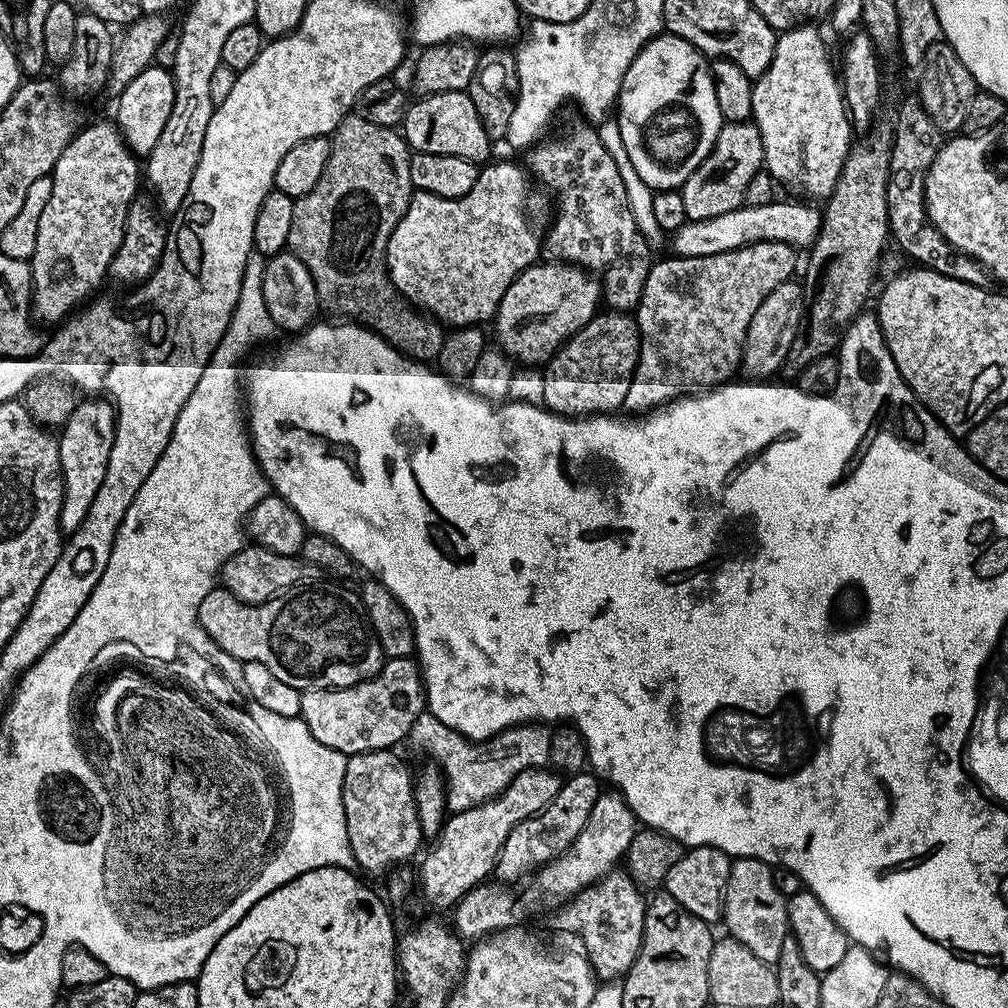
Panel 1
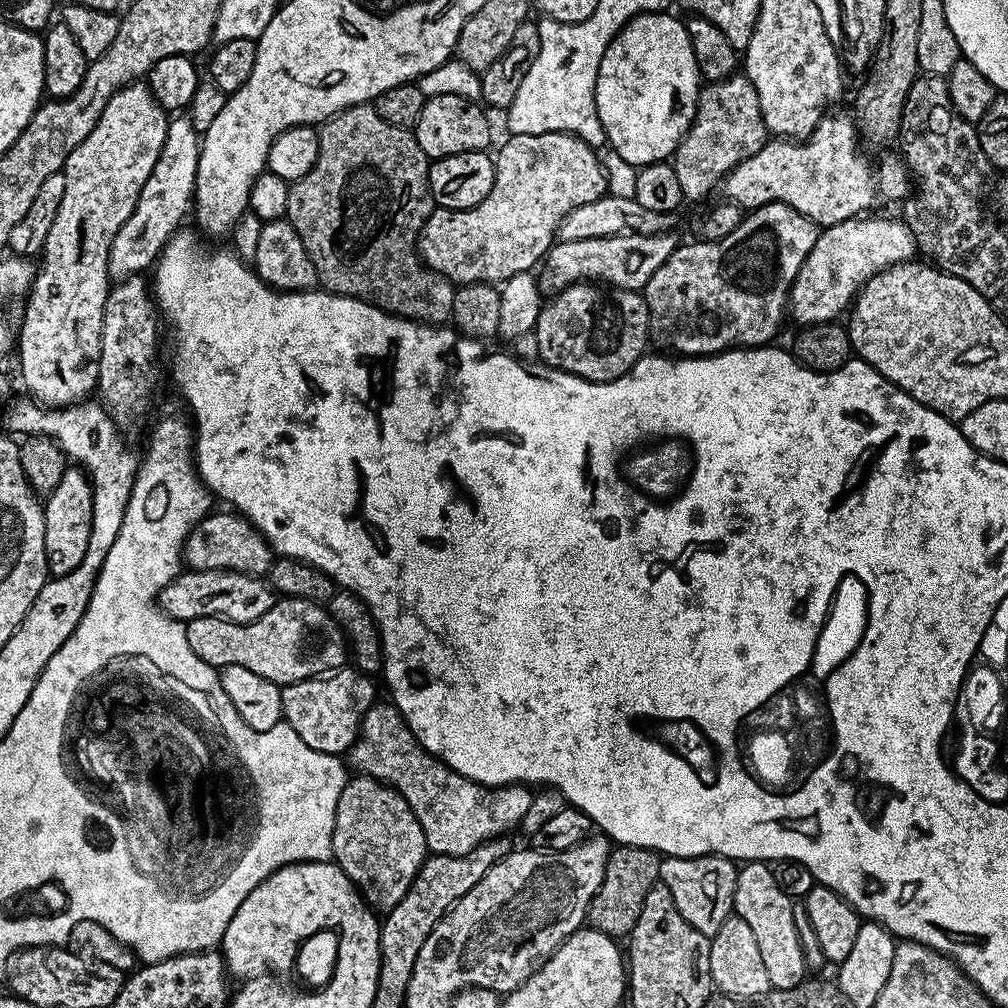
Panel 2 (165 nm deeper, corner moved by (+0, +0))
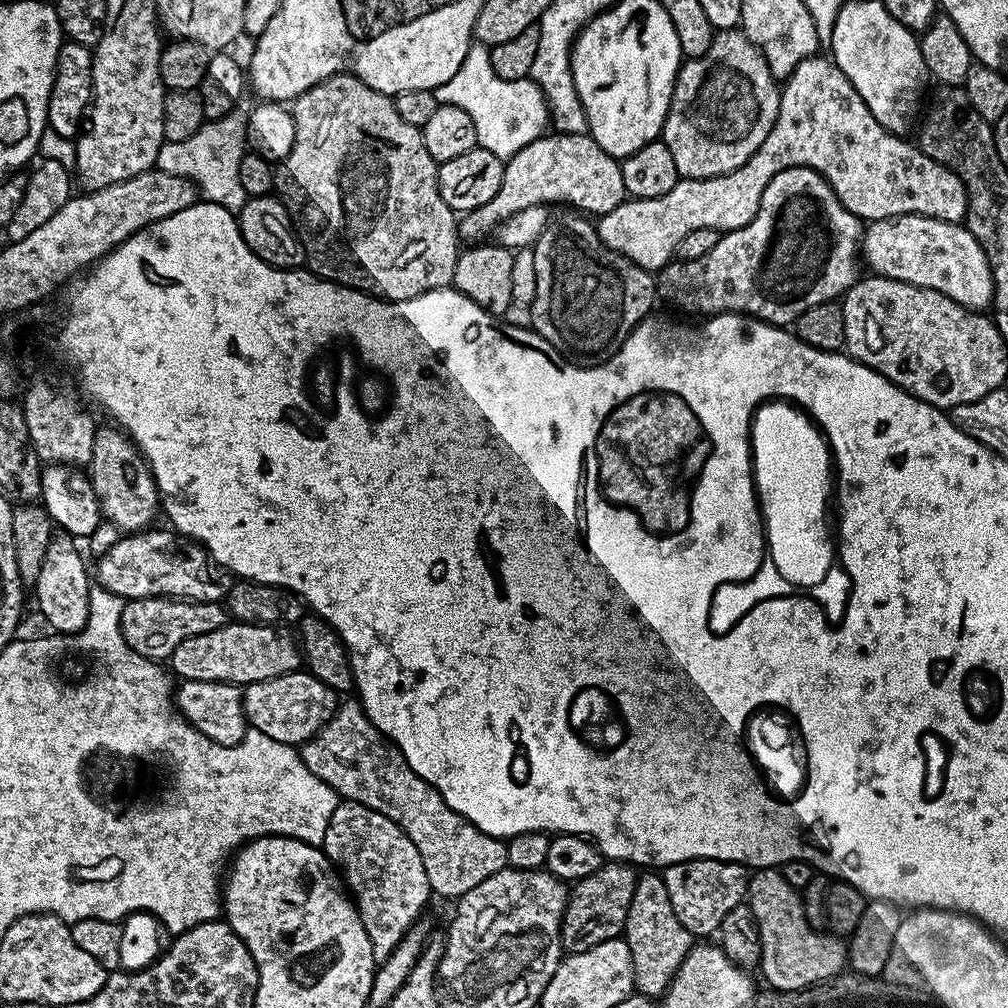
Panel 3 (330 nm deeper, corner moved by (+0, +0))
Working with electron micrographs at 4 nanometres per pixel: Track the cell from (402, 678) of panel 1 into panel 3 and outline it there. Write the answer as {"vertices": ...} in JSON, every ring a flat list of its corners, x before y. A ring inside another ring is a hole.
{"vertices":[[307,670,287,672,285,676,275,676,262,682,254,682,247,685,242,692,244,698,244,719,249,725,252,724,260,731,263,739,274,744,286,744,289,746,302,746,307,740,318,735,327,726,338,707,338,693,314,678]]}

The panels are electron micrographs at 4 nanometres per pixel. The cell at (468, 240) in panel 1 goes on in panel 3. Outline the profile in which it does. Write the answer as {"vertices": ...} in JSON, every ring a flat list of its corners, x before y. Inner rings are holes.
{"vertices":[[545,134,539,136,534,142,530,142,530,146,522,146,522,150,518,150,518,154,514,154,506,161,502,174,502,186,498,190,498,194,494,194,494,198,490,198,490,202,486,202,482,207,463,213,458,220,458,232,465,241,480,242,487,237,484,235,488,231,489,235,506,218,510,218,518,210,526,210,526,206,564,204,560,206,571,206,581,213,599,218,610,210,614,210,614,206,623,204,625,199,620,160,606,154,606,150,602,150,598,146,598,142,592,140,591,135]]}

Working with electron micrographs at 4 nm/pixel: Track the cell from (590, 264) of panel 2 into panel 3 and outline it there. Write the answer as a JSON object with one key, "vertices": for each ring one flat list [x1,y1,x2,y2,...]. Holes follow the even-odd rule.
{"vertices":[[817,54,808,56,783,81,780,93,780,113,766,134,766,142,738,170,728,176,715,176,709,180,685,180,683,178,662,198,638,200,625,199,623,204,614,206,604,216,595,221,596,233,605,246,630,258,647,272,659,273,676,255,676,247,682,238,694,230,716,228,721,233,732,232,735,228,746,226,758,214,762,190,778,174,787,168,812,168,827,180,834,194,846,210,860,217,861,221,885,220,895,216,933,216,951,224,963,221,968,215,968,195,964,183,958,174,946,166,934,162,915,143,907,144,903,135,887,132,886,129,870,114,866,102,854,90,854,86,842,74,835,62]]}

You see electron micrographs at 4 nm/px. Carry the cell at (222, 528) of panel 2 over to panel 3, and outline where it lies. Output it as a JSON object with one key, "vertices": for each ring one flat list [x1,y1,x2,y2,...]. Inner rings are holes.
{"vertices":[[141,530,138,532,133,532,131,534,121,535,121,540,116,540,108,549,104,552,104,557,100,560,100,565,97,566,96,572,94,568,94,576,98,579,99,587,105,588,108,592,113,592,115,596,124,597,125,601,130,600,141,600,142,598,150,598,151,596,170,596,173,598,179,598,181,600,211,600,213,602,220,602,227,597,228,590,230,587,229,581,224,581,224,576,226,577,225,569,221,568,215,560,209,556,208,551,204,548,203,544,199,542,193,542,179,534,175,531,167,530,168,532,152,532,153,530]]}

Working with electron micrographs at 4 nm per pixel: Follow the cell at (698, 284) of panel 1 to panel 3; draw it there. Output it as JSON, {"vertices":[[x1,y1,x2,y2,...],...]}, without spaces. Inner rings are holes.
{"vertices":[[787,168,774,174,774,178,770,178,766,190,762,190,758,214,754,214,749,224,735,228,732,232,723,233,718,244,702,257,694,258,693,261,677,259,661,268,656,276,656,291,661,301,669,300,670,303,677,304,684,312,701,312,701,317,704,318,718,316,722,312,739,312,745,316,753,316,755,320,764,320,768,324,792,326,795,325,798,314,802,314,802,310,810,310,810,306,818,306,827,300,843,297,844,293,856,283,861,275,860,268,862,269,864,230,865,225,860,217,842,206,842,202,836,197,834,190,823,176,817,174,812,168]]}

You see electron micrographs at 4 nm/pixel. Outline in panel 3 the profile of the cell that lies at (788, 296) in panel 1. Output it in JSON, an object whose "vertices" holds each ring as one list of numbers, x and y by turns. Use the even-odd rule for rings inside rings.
{"vertices":[[895,216,885,220,873,220,865,227,862,241,862,260,868,264,877,276,885,276,891,280,901,280,919,288,933,288,946,294,963,308,984,310,991,305,994,294,994,282,990,262,978,246,978,238,970,234,970,230,963,223,951,224,933,216]]}

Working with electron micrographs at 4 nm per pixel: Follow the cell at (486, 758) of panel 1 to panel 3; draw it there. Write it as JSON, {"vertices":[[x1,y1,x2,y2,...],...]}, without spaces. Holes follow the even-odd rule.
{"vertices":[[348,699,352,700,345,704,343,701,327,726,299,749,305,766,334,789,337,797,364,804,371,812,381,812,394,821,406,838,418,846,422,866,426,866,428,887,435,895,437,892,440,896,462,897,474,890,478,882,501,872,508,863,507,843,480,832,450,810,435,788,410,770,395,744,373,726,359,699]]}

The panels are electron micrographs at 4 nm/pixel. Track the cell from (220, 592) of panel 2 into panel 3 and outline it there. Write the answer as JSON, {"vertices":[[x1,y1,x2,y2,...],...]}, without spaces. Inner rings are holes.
{"vertices":[[151,596,141,600,127,601,122,610,120,619,120,632,124,641,136,651,139,656,147,660,164,662,171,657,172,652,186,638,194,638,198,634,210,634,210,630,218,630,223,624,229,623,228,609,223,603,211,600,181,600,170,596]]}

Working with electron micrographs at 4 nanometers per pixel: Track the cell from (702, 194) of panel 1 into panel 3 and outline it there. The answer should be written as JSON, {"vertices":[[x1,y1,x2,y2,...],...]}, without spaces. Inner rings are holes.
{"vertices":[[720,30,712,37,712,45,710,50,706,50,706,54,702,54,702,58,694,58,693,60,685,59,680,65,680,73,676,75,676,85,672,91,672,101,668,107,668,113,664,119,664,131,662,139,664,145,670,150,670,154,674,157,674,166,678,166,678,174,685,180,709,180,715,176,728,176,734,170,738,170,738,166,742,166,754,153,758,150,758,146,762,146,762,142,766,142,766,134,770,134,770,130,774,126,774,122,780,113,780,93,781,85,778,83,777,77,772,75,770,66,766,62,766,58,760,53,759,48,754,47,750,42,750,38,743,30]]}

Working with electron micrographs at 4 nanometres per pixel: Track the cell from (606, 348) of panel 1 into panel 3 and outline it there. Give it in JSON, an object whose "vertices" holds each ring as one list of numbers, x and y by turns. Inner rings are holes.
{"vertices":[[564,210,561,212,564,212,561,216,553,215,551,219,549,219,546,230,542,230,542,234,532,248,532,253,534,254,534,270,538,273,538,290,536,291,534,302,530,306,532,311,531,329,533,332,537,332,542,338,546,338,546,342,550,342,550,346,554,346,554,350,558,350,560,355,571,363,581,366,605,364,609,358,624,345,626,338,633,332,637,324,651,313,648,311,651,310,652,303,657,303,656,276,651,272,647,272,642,266,630,262,630,258,626,258,622,254,618,254,614,250,607,248,602,240,598,238,595,223,593,223,587,215,577,214,572,210]]}

